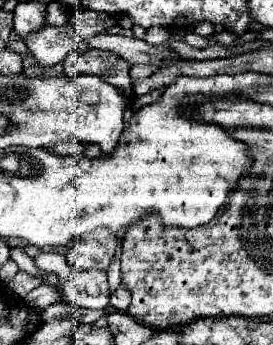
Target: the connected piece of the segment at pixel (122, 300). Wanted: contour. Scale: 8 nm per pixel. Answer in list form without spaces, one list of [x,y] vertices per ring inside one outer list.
[[[121,284],[110,297],[110,304],[118,311],[127,312],[130,303],[131,294],[129,290],[123,284]]]

